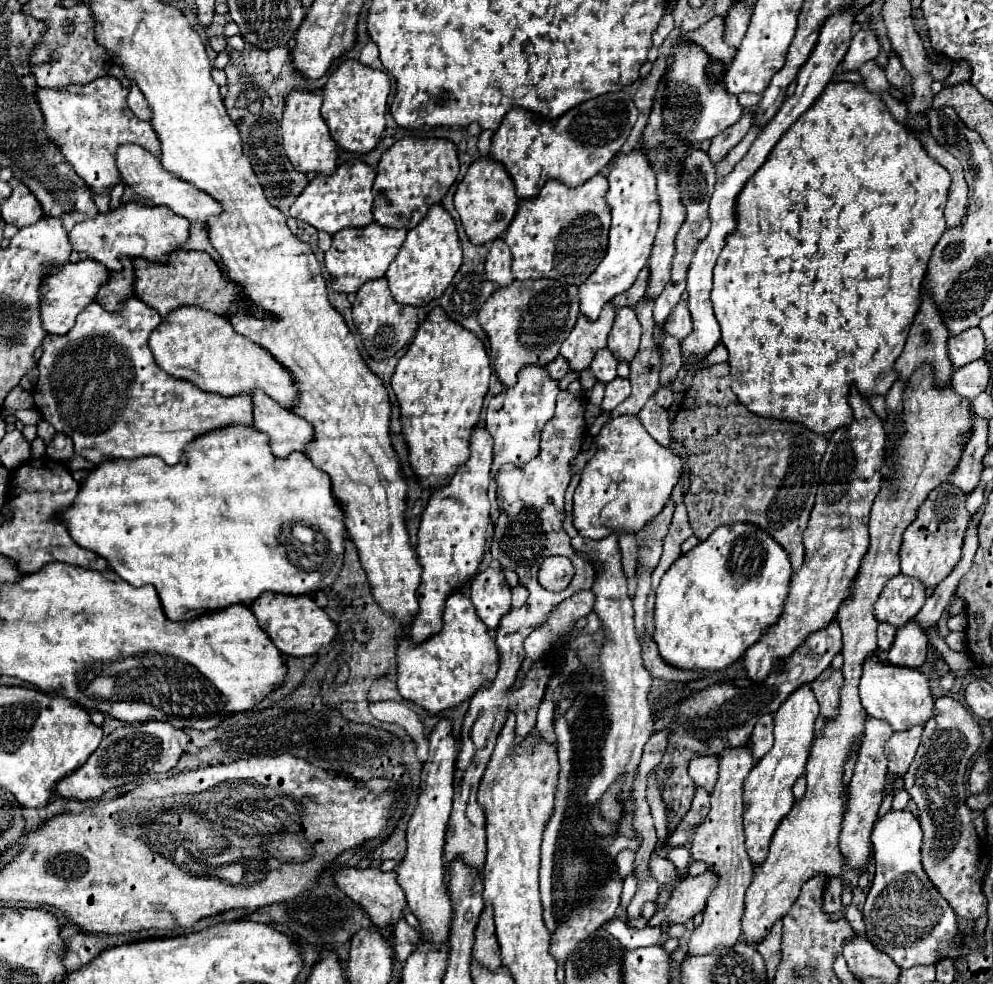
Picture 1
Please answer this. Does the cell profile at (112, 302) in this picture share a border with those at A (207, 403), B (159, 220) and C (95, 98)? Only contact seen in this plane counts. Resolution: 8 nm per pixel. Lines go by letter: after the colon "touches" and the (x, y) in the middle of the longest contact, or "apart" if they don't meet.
A: touches (118, 308)
B: touches (120, 262)
C: apart

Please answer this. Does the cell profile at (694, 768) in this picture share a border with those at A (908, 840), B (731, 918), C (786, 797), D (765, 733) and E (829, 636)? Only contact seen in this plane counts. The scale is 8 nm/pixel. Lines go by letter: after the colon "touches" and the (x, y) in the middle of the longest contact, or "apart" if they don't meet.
A: apart
B: touches (717, 775)
C: apart
D: apart
E: touches (689, 761)

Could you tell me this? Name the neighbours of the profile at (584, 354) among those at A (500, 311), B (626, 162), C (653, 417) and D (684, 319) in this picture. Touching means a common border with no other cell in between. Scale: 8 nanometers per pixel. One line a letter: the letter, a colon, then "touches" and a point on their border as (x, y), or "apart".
A: touches (568, 334)
B: touches (598, 316)
C: apart
D: apart

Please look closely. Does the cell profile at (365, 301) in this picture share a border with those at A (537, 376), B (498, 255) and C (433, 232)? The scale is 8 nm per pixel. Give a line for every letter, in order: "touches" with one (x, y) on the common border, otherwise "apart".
A: apart
B: apart
C: touches (394, 298)

